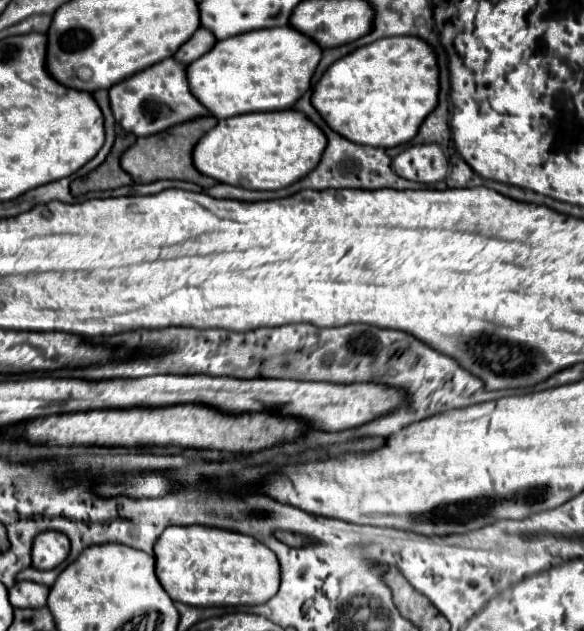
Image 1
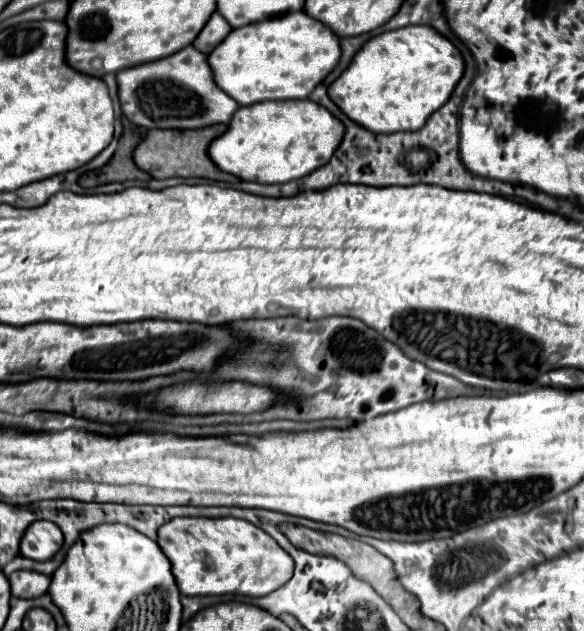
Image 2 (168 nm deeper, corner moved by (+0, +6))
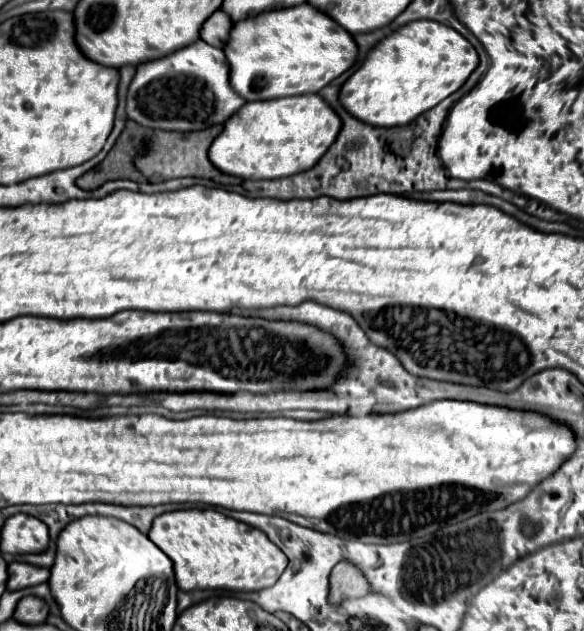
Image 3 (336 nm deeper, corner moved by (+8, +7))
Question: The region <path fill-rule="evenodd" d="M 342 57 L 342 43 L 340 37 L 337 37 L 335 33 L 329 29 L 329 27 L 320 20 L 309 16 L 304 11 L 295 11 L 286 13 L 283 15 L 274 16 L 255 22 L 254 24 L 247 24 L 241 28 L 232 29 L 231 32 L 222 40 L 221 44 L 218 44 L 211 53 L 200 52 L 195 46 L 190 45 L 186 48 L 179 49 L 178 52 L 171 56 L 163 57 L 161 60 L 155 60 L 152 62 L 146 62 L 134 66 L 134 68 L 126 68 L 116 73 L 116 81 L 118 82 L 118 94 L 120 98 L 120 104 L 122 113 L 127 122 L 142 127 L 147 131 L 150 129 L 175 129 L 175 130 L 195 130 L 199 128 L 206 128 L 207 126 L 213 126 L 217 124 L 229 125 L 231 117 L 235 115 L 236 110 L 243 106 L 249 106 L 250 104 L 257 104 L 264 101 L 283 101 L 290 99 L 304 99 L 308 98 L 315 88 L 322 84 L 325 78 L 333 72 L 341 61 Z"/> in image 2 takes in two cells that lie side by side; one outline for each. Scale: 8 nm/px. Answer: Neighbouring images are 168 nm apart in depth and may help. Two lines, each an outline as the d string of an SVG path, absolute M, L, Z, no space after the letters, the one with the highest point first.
M295 11L247 24L231 32L208 54L215 83L219 88L239 102L240 107L264 101L283 101L308 98L315 88L333 72L341 61L342 43L340 37L320 20L304 11Z
M190 45L161 60L146 62L116 73L122 113L127 122L150 129L195 130L217 124L229 125L240 108L215 83L208 54Z

